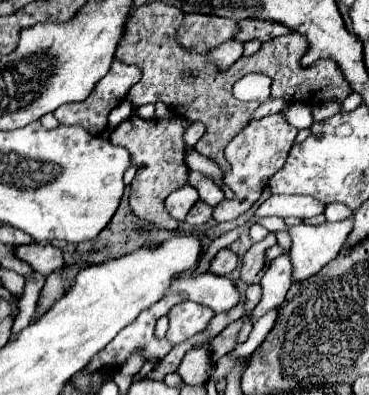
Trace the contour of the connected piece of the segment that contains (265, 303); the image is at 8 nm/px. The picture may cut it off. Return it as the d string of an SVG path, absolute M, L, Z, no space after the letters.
M286 253L286 255L278 257L278 259L274 259L270 269L262 277L262 301L254 309L252 323L256 323L270 309L284 303L284 297L286 297L286 293L288 293L288 289L292 285L290 277L292 277L292 265L290 265L290 257Z

